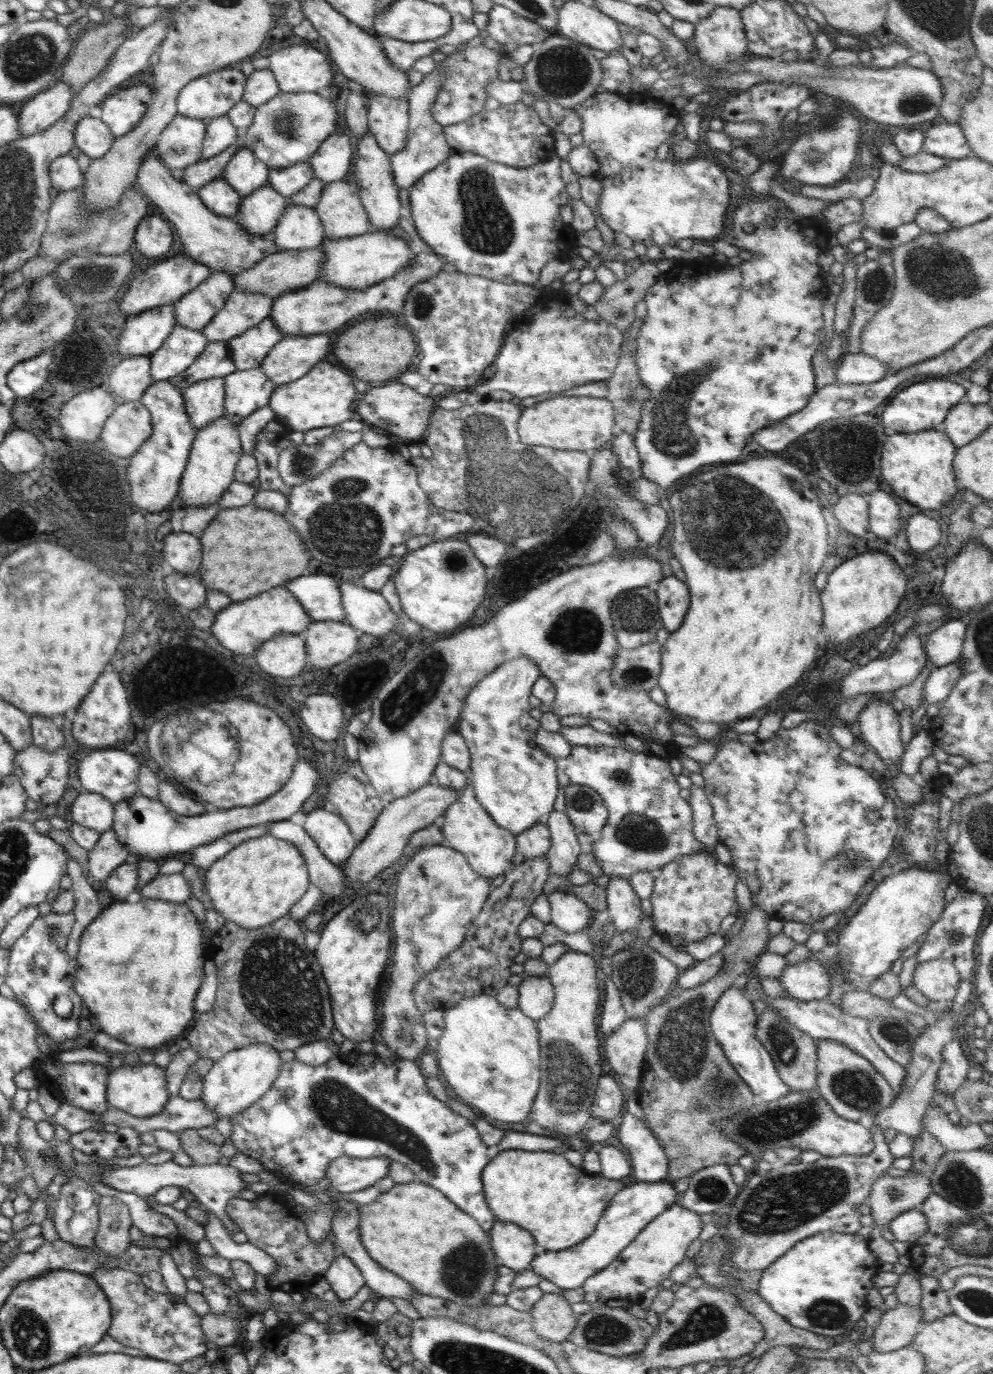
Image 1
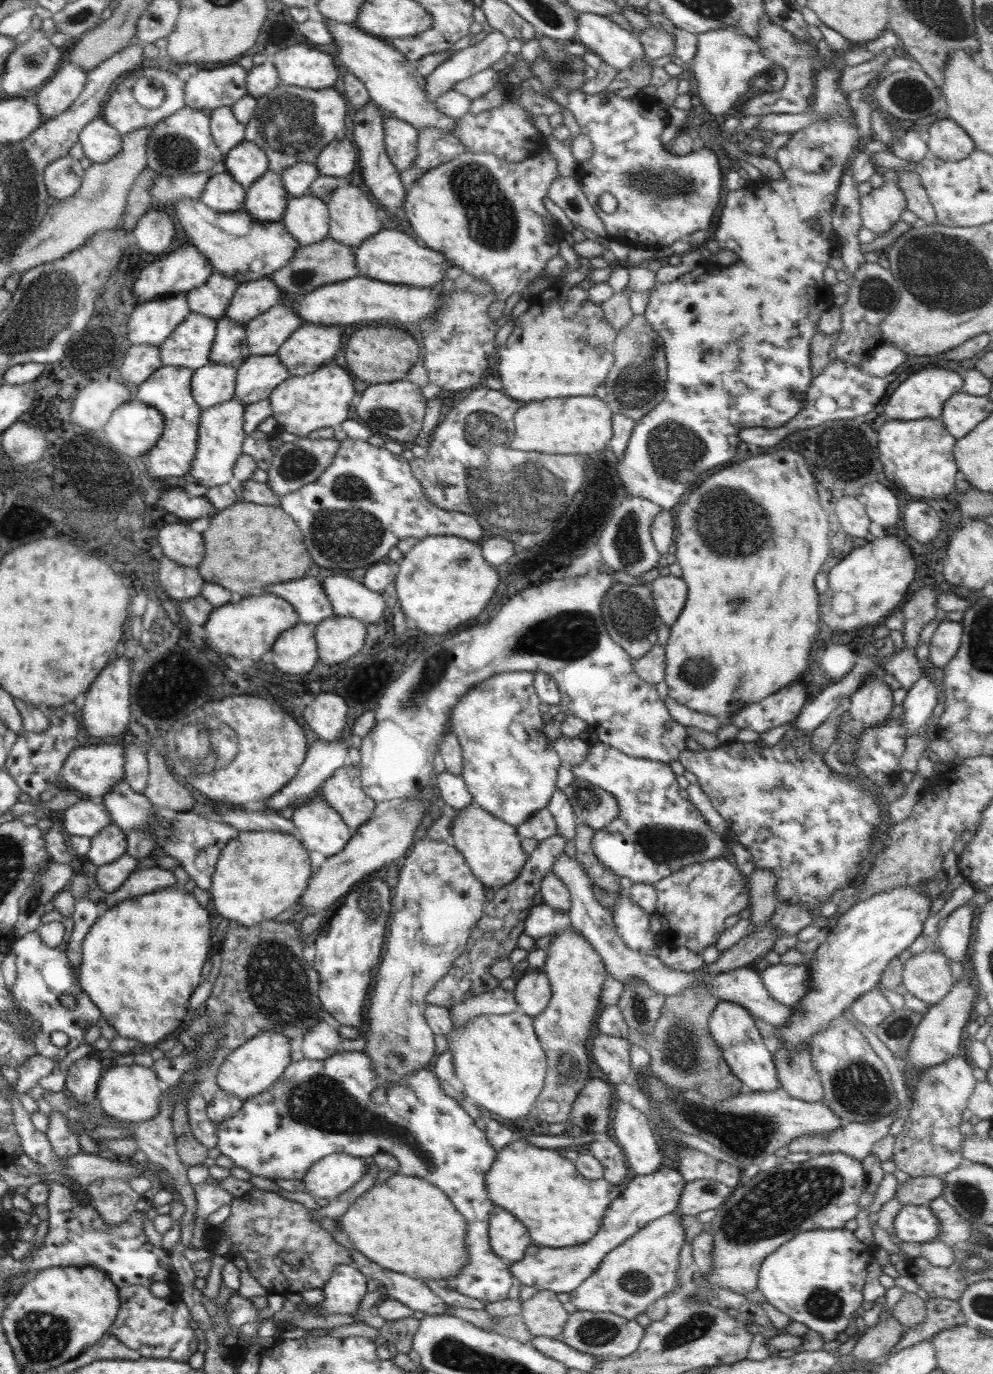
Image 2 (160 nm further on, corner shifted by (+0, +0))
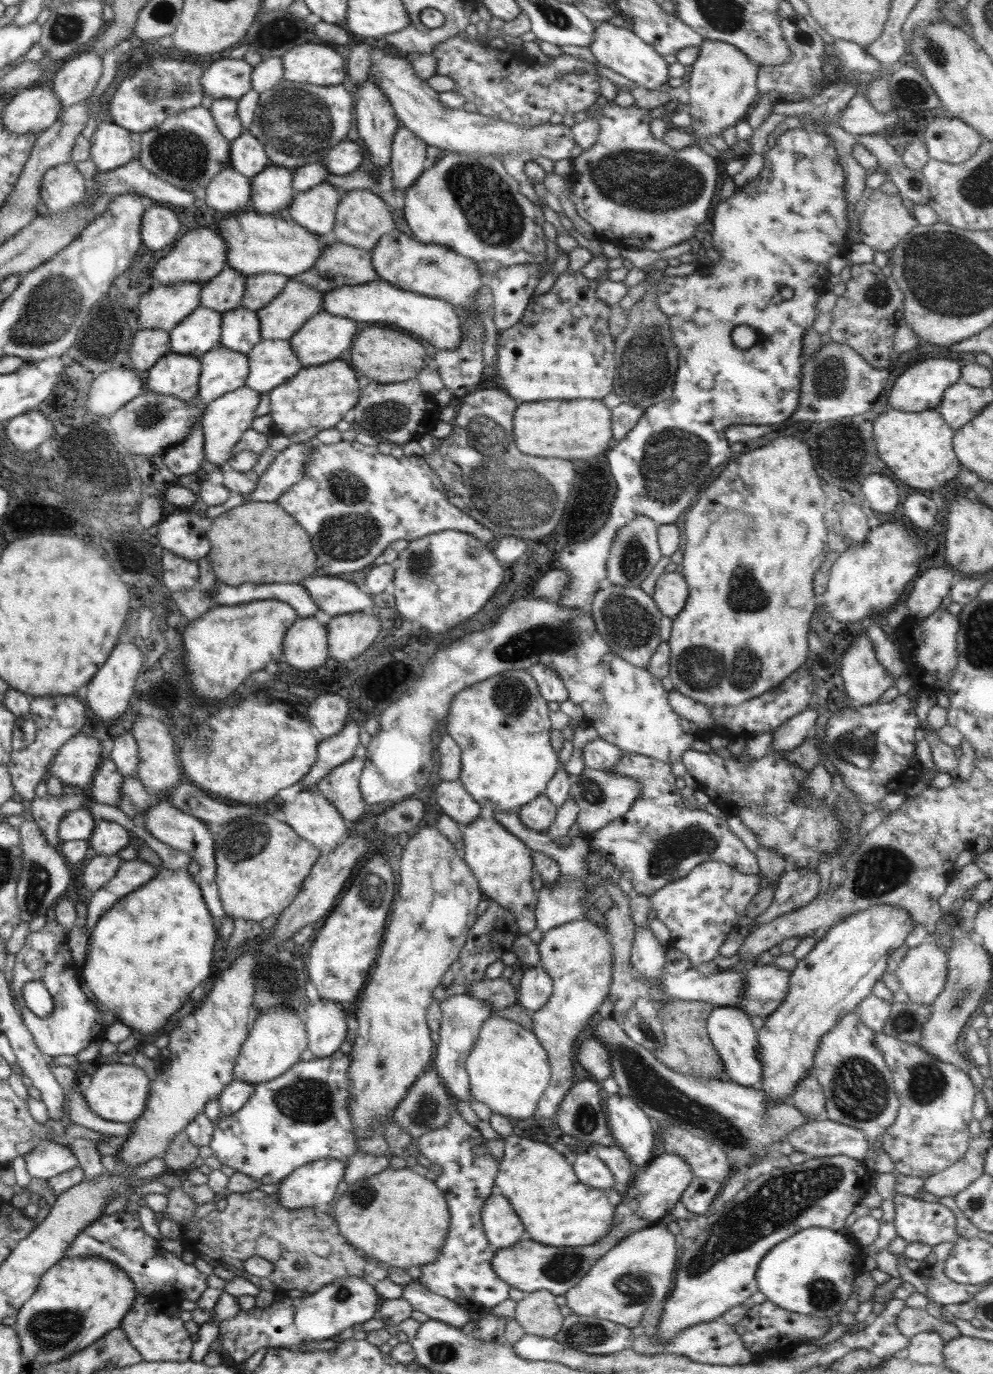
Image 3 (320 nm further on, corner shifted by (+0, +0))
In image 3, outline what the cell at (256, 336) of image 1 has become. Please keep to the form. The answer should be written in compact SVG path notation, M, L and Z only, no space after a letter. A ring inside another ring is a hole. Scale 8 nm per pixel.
M289 280L278 297L256 312L262 340L289 340L316 314L322 313L324 293L302 282Z

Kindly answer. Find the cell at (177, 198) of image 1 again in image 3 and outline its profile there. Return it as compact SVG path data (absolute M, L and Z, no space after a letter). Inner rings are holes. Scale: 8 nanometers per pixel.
M245 209L236 214L226 215L226 218L216 216L214 223L220 230L227 246L227 264L234 268L238 274L249 277L256 274L282 274L287 277L300 275L305 271L310 271L327 247L325 239L312 234L303 226L290 220L285 215L271 215L258 213L256 210Z

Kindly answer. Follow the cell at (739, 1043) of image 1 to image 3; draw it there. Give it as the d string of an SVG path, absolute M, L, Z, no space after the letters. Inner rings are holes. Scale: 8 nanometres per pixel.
M713 1007L707 1018L707 1032L713 1047L720 1055L725 1073L730 1081L740 1086L757 1087L762 1080L762 1062L760 1062L757 1030L750 1016L738 1007Z

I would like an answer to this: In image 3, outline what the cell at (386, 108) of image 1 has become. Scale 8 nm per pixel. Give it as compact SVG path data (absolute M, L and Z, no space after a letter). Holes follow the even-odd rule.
M399 125L391 144L390 172L393 186L406 189L423 173L427 144Z

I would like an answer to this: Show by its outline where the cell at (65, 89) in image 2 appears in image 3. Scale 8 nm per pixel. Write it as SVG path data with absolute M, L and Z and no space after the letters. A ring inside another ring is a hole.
M92 51L64 61L50 84L61 110L91 96L102 74L102 60Z

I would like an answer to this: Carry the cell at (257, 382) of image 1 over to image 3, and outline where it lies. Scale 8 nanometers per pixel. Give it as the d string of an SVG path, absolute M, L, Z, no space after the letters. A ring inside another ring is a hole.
M261 339L246 356L248 357L249 373L245 385L260 394L269 393L285 380L296 376L296 373L303 367L295 352L290 348L288 340Z

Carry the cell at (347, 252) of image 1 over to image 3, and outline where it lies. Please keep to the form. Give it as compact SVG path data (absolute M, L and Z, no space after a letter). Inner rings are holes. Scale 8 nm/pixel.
M394 229L380 238L374 250L371 251L371 257L379 279L403 290L452 303L454 307L468 310L468 313L477 312L474 296L483 283L478 265L461 254L455 253L454 250L434 243L420 242L416 237Z

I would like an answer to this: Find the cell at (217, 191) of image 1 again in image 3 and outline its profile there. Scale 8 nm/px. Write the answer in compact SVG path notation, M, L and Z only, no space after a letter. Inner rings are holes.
M232 166L223 168L206 187L204 201L216 212L248 209L251 203L251 179Z

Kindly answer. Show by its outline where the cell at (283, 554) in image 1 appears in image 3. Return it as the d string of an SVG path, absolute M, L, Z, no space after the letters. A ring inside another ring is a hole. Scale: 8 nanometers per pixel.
M250 501L230 508L214 519L212 530L207 533L210 540L210 566L216 578L228 586L244 582L298 582L314 574L316 554L312 550L308 534L298 522L286 514L276 502Z

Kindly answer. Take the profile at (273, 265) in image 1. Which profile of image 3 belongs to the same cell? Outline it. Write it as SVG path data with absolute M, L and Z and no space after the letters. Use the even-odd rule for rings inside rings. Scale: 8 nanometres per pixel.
M335 239L327 243L327 247L322 251L310 271L290 277L289 280L302 282L302 284L312 286L314 290L325 294L327 291L332 291L339 287L364 285L368 282L379 280L379 276L376 274L372 264L371 251L344 244Z

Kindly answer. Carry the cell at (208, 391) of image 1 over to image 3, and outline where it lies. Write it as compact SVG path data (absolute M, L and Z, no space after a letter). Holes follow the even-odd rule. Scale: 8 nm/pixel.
M218 346L203 354L199 395L208 404L224 393L242 388L249 373L248 357L245 354Z

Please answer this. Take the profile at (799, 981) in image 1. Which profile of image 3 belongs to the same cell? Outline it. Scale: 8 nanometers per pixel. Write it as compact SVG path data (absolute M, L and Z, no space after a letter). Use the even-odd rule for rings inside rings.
M773 964L744 968L746 986L739 1008L751 1016L767 1017L781 1005L789 989L790 972Z

